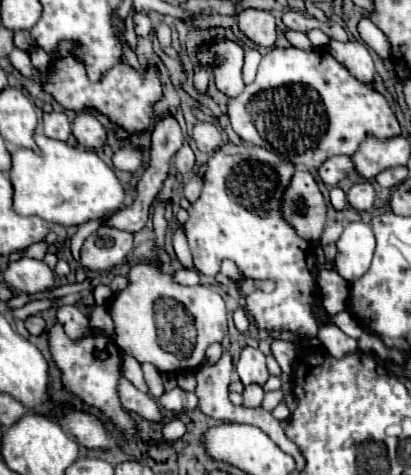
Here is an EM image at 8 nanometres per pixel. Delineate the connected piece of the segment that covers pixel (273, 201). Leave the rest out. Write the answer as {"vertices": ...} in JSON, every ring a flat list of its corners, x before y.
{"vertices":[[246,147,246,149,240,151,240,153,222,153,222,149,218,149,218,151,208,159,206,167,208,167,208,169,206,169,206,173,204,173,202,195,198,197,198,201,196,201,194,205,190,205,190,209,188,209,190,219,184,223,184,233,186,233,188,245,190,245,190,251,192,251,192,257,194,257,194,267,196,267,202,275,214,277,214,275,220,271,220,263,222,263,224,259,232,259,232,261,240,267,240,271,244,273,244,277,248,277,248,279,272,279,272,281,276,283,276,289,274,289,272,293,254,291,252,295,246,297,246,311,254,317,256,325,262,327,262,329,288,329,288,331,300,333,300,335,304,335,304,337,316,337,318,319,314,317,314,311,316,311,316,307,320,305,318,285,314,285,314,279,316,279,316,273,318,273,318,269,316,269,316,255,310,253,310,243,304,241,304,239,300,239,300,237,294,233,294,229,280,217,280,211,278,211,278,209,280,209,282,193,284,193,284,189,286,189,286,185,288,185,292,173,294,173,294,165,290,165,290,161,286,161,286,159,280,159,276,153,272,153,272,151,268,151,268,149,262,149,262,147]]}

